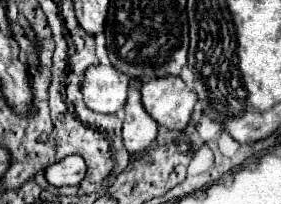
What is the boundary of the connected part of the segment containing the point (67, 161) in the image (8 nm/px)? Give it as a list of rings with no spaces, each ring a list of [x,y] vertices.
[[[69,155],[63,161],[57,161],[45,169],[45,177],[51,185],[79,185],[85,177],[85,161],[79,155]]]

